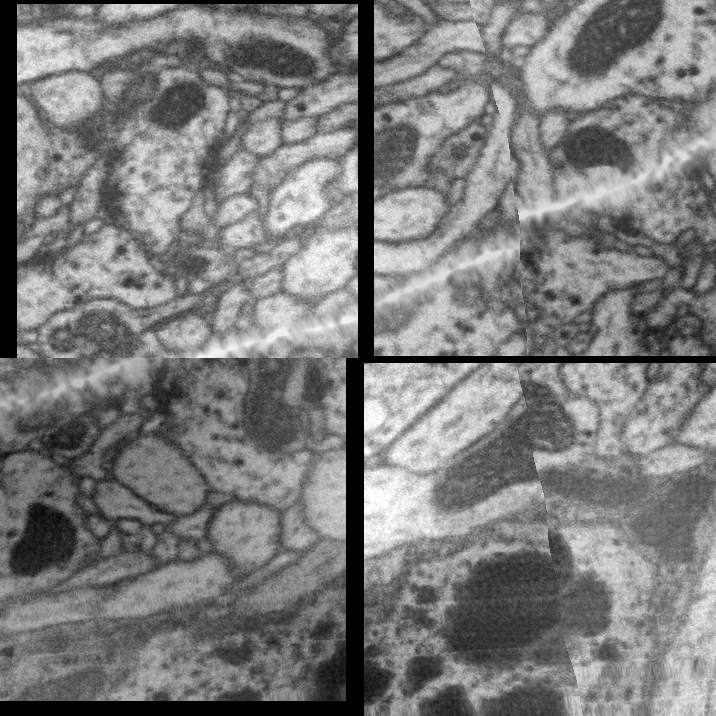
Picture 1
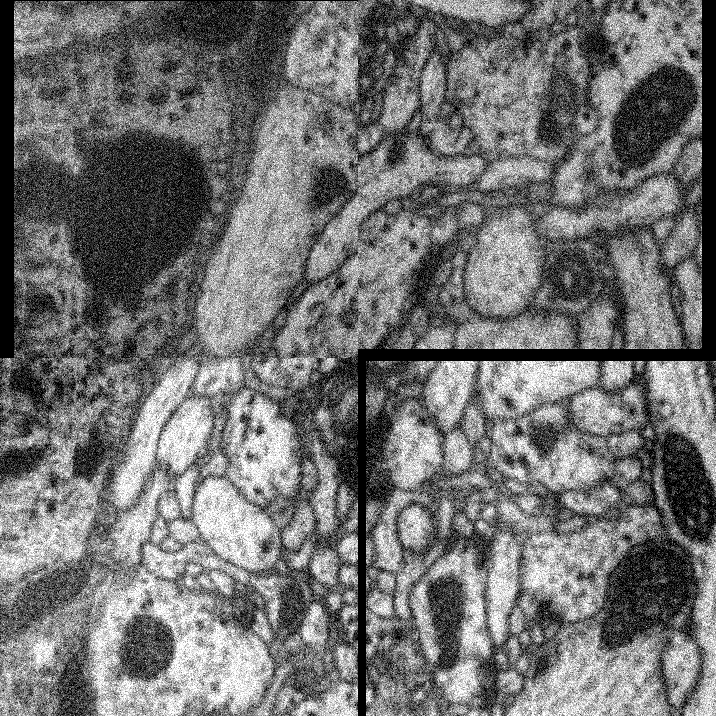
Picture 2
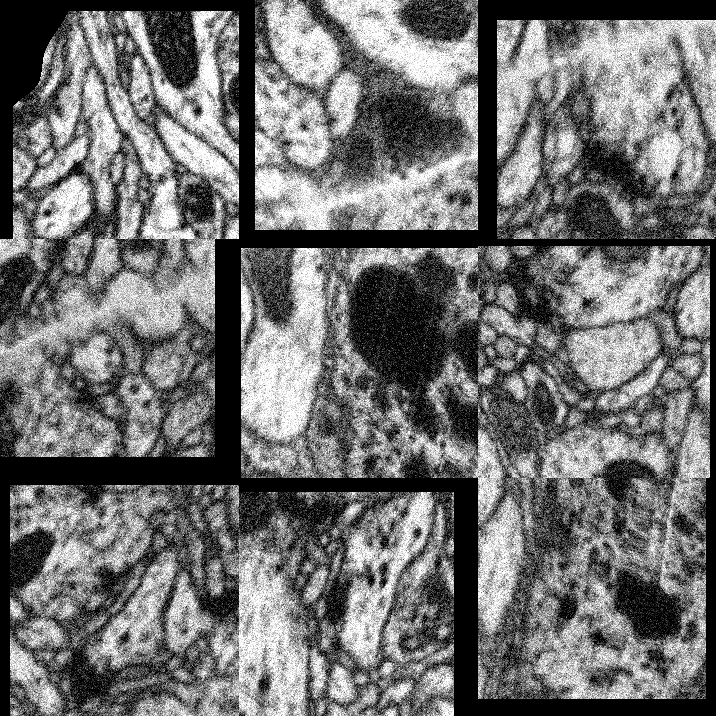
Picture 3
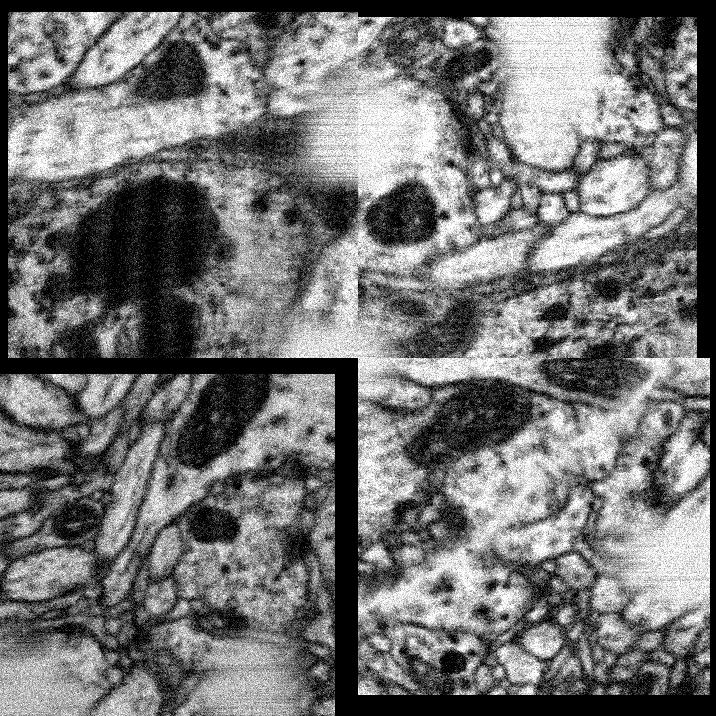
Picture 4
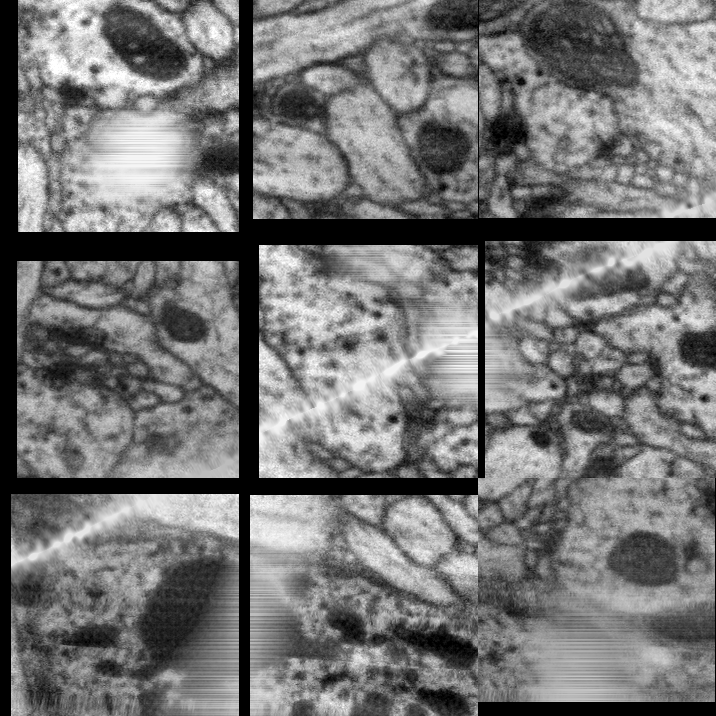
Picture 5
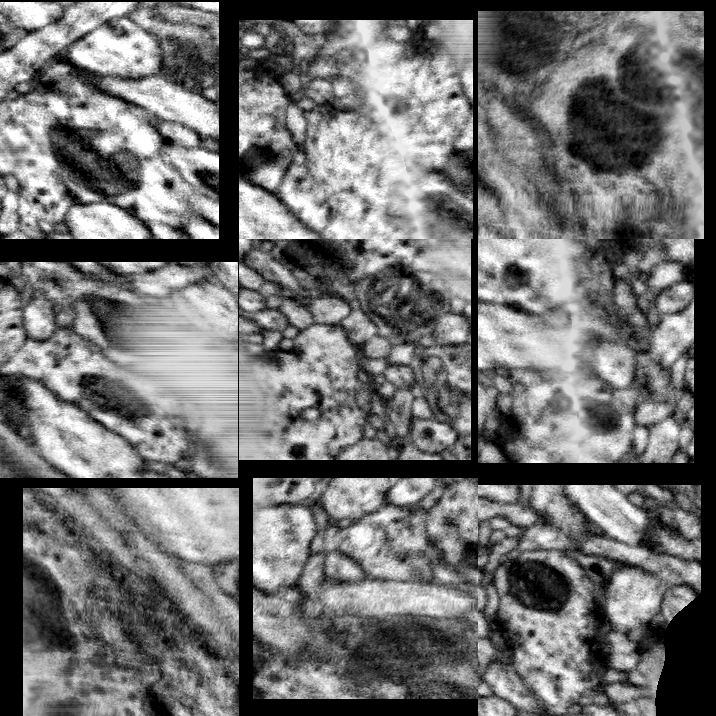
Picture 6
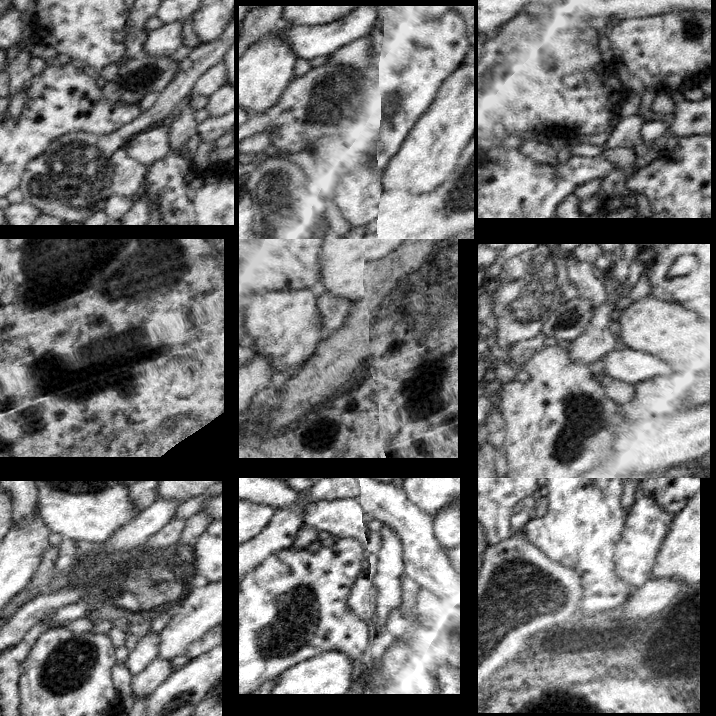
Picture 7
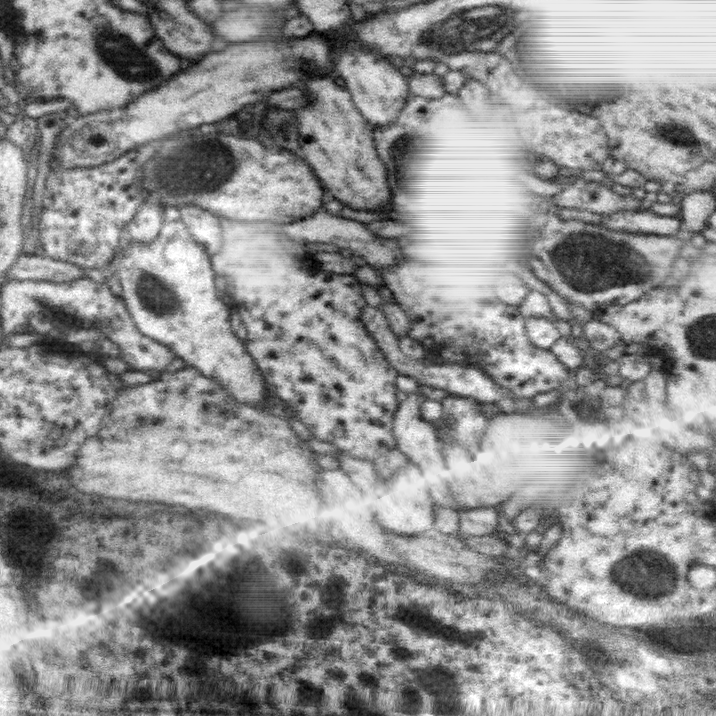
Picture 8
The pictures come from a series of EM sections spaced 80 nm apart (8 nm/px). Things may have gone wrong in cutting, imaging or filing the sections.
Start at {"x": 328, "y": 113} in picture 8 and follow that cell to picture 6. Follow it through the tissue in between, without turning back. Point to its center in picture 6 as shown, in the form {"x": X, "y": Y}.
{"x": 211, "y": 309}

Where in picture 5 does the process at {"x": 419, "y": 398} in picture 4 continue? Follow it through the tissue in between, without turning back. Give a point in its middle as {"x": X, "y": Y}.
{"x": 674, "y": 5}

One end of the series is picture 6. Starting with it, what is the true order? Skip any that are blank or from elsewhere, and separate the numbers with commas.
6, 7, 1, 3, 4, 2, 5, 8

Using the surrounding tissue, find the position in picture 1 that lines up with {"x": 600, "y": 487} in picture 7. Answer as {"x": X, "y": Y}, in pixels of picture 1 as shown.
{"x": 644, "y": 337}

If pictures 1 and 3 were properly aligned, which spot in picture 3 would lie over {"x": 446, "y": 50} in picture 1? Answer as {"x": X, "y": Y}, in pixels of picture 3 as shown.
{"x": 108, "y": 173}

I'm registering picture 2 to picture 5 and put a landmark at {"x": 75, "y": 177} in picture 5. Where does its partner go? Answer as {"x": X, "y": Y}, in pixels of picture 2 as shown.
{"x": 518, "y": 53}

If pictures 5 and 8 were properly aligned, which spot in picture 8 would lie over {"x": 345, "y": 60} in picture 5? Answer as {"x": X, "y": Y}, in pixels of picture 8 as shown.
{"x": 328, "y": 83}

